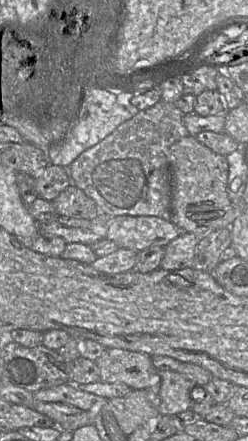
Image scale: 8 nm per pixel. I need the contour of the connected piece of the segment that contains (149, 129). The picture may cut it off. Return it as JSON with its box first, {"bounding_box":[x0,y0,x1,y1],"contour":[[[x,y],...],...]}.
{"bounding_box":[69,100,191,220],"contour":[[[160,100],[154,106],[141,110],[130,120],[122,123],[117,129],[100,141],[98,144],[82,152],[69,166],[69,175],[72,184],[82,190],[89,198],[97,204],[100,214],[103,216],[155,216],[165,220],[172,219],[172,183],[171,183],[171,166],[169,162],[169,149],[180,139],[191,136],[183,123],[183,112],[176,106],[175,103],[169,103]]]}

